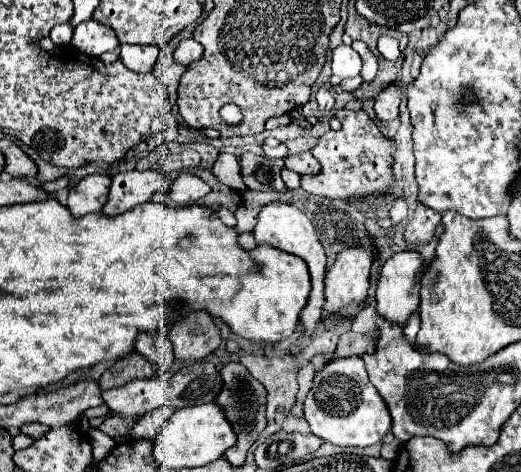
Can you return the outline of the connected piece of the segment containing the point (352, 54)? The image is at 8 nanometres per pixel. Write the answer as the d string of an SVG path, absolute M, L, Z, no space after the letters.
M340 44L332 52L332 72L340 78L352 78L360 74L360 56L352 46Z

